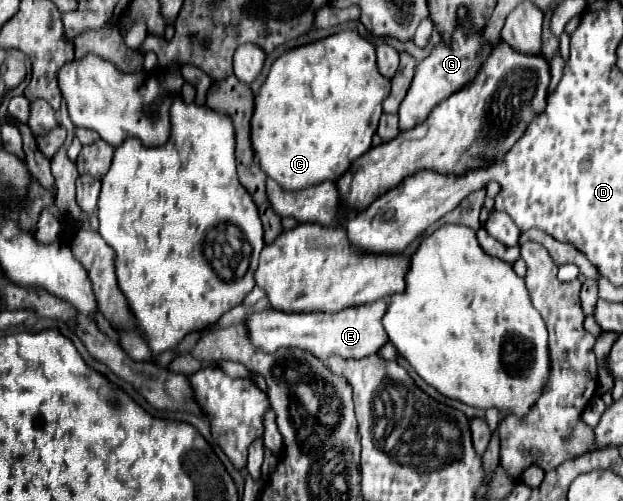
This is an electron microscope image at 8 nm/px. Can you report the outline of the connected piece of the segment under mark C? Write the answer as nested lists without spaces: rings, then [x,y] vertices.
[[[341,30],[323,40],[315,40],[287,50],[279,56],[255,96],[253,114],[253,148],[261,168],[281,188],[303,190],[323,180],[337,180],[355,158],[371,148],[371,138],[377,132],[383,114],[383,100],[391,92],[391,80],[377,70],[375,46],[357,30]]]

